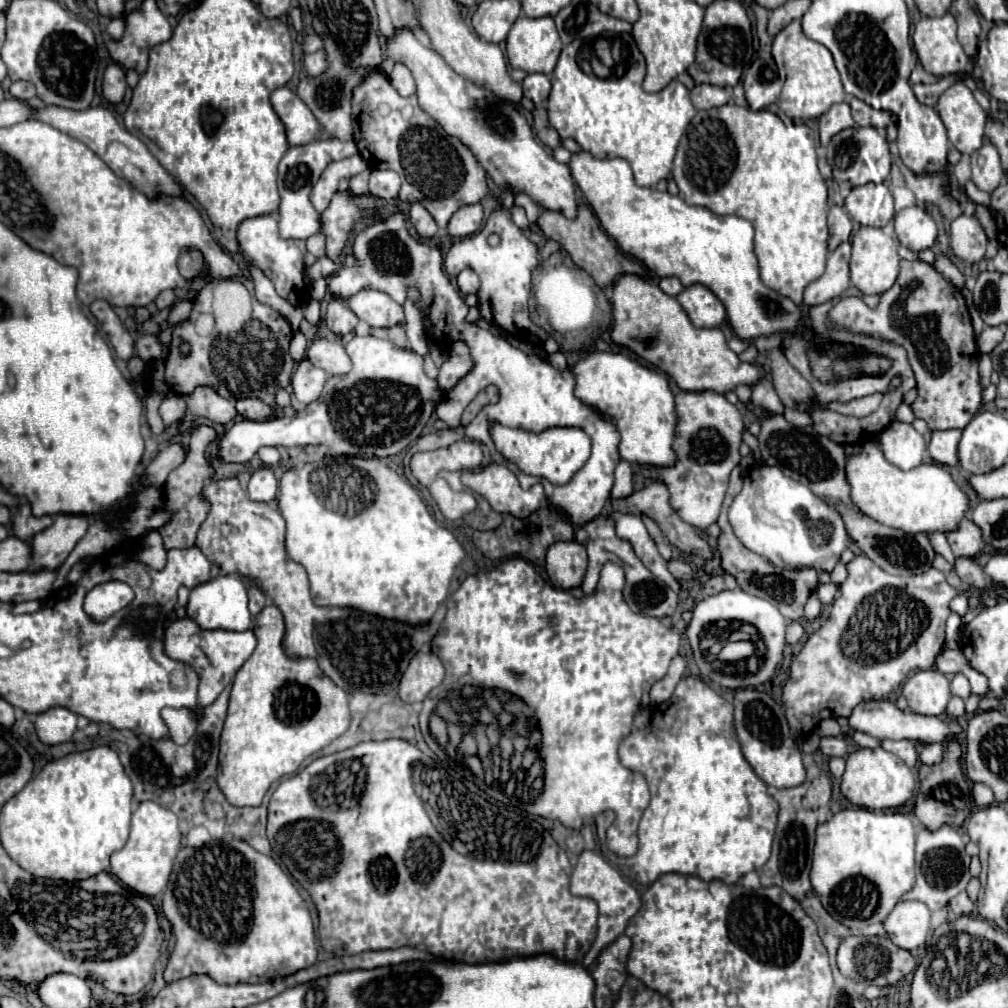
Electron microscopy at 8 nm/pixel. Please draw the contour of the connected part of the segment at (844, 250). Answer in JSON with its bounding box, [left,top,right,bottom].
[804,243,850,307]

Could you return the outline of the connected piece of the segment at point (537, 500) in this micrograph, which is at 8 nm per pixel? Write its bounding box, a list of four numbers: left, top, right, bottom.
[462,463,544,517]

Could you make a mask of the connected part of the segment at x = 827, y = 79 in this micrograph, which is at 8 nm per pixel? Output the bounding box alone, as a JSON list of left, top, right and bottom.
[778,19,846,119]

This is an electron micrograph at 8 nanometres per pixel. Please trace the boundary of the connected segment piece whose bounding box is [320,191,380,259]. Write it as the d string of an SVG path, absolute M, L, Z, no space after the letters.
M336 193L328 205L328 209L322 213L322 227L326 233L326 255L330 259L338 259L342 253L342 247L346 243L348 231L352 229L354 221L360 217L360 213L366 207L380 207L376 199L364 199L344 193Z

